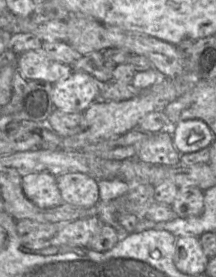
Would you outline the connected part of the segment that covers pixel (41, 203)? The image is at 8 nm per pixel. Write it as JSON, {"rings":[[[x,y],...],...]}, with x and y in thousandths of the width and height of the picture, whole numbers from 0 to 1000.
{"rings":[[[227,625],[106,628],[106,693],[139,726],[190,755],[278,744],[296,729],[259,639]]]}

